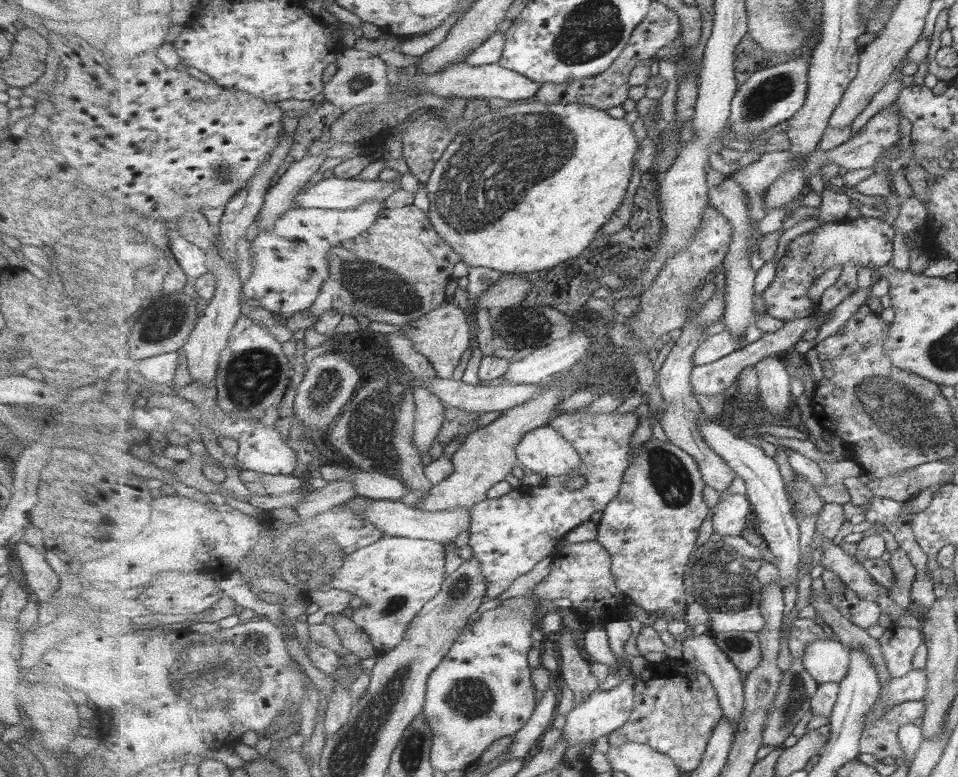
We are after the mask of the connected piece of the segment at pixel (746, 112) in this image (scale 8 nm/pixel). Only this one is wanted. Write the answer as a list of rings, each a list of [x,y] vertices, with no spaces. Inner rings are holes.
[[[811,51],[784,64],[760,69],[740,84],[737,95],[732,100],[732,114],[729,126],[740,139],[750,139],[760,130],[767,130],[788,121],[805,105],[808,94]]]

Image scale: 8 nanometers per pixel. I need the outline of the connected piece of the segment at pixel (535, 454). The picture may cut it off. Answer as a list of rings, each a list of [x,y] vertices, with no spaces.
[[[550,424],[527,433],[516,448],[517,458],[542,476],[567,477],[581,467],[581,454]]]

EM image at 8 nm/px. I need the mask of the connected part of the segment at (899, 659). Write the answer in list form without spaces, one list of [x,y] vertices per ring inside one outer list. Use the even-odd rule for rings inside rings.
[[[898,625],[887,629],[879,643],[893,678],[903,677],[913,669],[913,656],[925,644],[922,630]]]

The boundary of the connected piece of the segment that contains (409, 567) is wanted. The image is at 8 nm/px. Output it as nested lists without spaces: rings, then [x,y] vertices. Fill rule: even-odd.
[[[386,535],[369,547],[347,555],[341,569],[333,574],[331,588],[345,590],[365,600],[361,608],[347,613],[371,636],[379,652],[388,653],[404,642],[412,621],[441,592],[448,578],[445,560],[445,545],[437,541]]]

